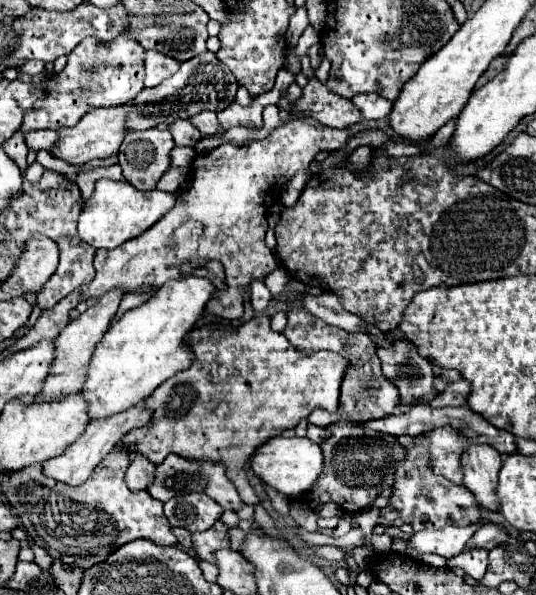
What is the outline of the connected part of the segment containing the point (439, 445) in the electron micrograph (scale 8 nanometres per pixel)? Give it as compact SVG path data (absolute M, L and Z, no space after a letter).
M434 429L432 433L422 435L432 453L432 469L436 475L450 479L454 485L462 485L464 473L460 469L460 453L464 453L466 441L454 429Z

